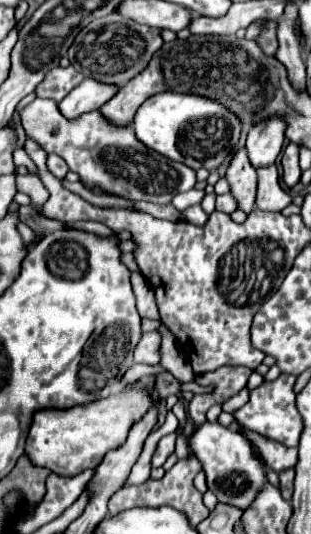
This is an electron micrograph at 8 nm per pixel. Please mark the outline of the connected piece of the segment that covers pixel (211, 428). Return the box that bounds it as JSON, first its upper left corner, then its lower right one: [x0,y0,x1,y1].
[191,421,265,507]

